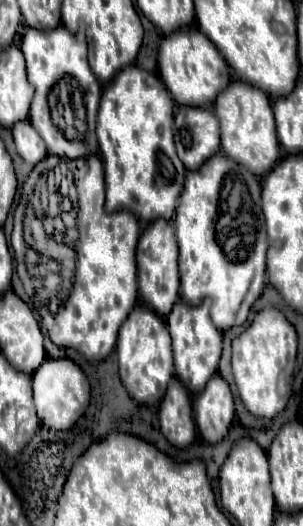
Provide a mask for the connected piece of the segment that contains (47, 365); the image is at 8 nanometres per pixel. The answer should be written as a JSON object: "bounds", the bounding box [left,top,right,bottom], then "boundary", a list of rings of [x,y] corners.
{"bounds":[32,359,90,431],"boundary":[[[46,359],[32,373],[32,381],[34,381],[34,403],[38,419],[50,429],[58,431],[70,429],[80,419],[90,399],[90,383],[84,371],[72,359]]]}

